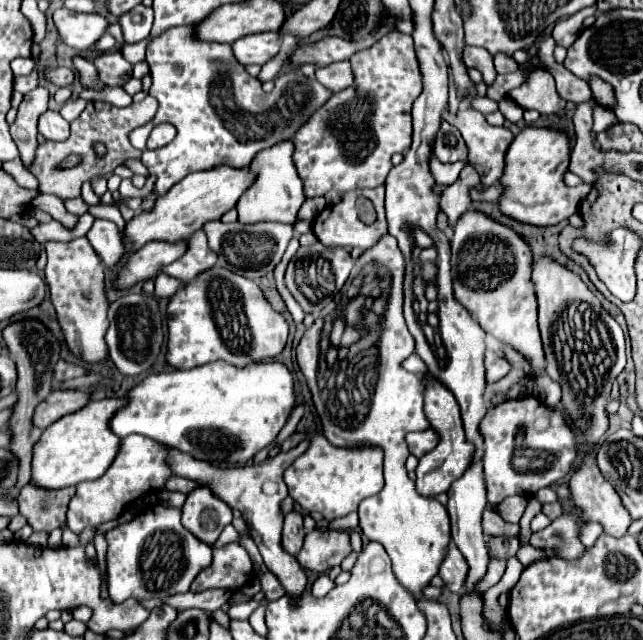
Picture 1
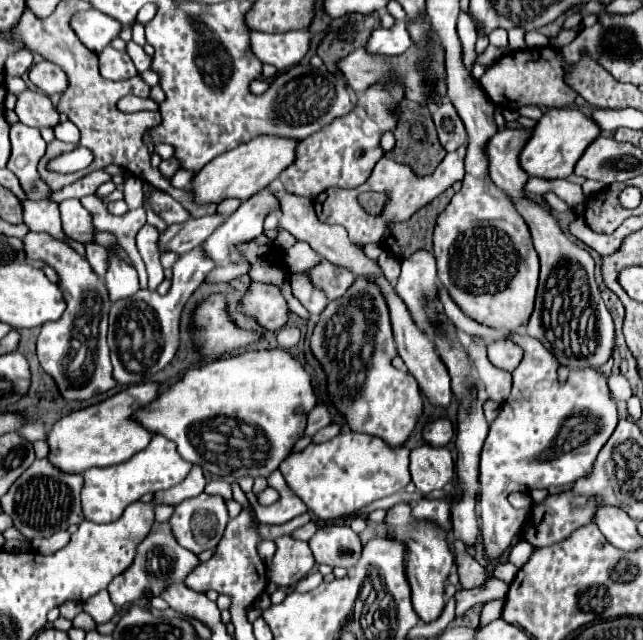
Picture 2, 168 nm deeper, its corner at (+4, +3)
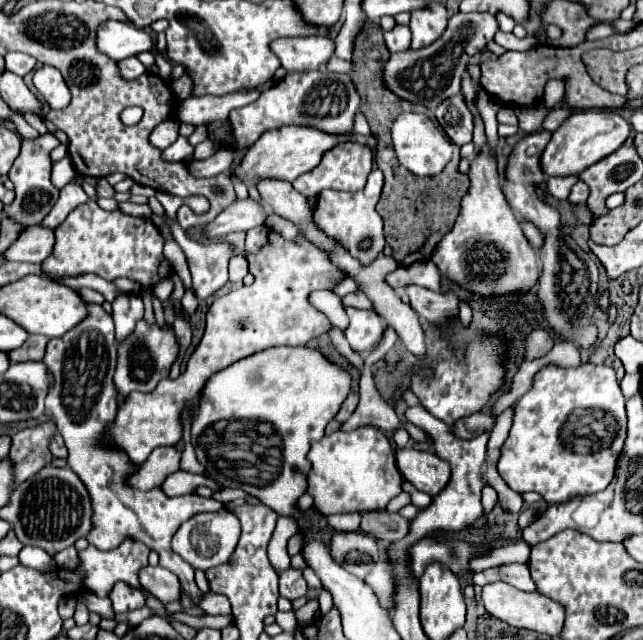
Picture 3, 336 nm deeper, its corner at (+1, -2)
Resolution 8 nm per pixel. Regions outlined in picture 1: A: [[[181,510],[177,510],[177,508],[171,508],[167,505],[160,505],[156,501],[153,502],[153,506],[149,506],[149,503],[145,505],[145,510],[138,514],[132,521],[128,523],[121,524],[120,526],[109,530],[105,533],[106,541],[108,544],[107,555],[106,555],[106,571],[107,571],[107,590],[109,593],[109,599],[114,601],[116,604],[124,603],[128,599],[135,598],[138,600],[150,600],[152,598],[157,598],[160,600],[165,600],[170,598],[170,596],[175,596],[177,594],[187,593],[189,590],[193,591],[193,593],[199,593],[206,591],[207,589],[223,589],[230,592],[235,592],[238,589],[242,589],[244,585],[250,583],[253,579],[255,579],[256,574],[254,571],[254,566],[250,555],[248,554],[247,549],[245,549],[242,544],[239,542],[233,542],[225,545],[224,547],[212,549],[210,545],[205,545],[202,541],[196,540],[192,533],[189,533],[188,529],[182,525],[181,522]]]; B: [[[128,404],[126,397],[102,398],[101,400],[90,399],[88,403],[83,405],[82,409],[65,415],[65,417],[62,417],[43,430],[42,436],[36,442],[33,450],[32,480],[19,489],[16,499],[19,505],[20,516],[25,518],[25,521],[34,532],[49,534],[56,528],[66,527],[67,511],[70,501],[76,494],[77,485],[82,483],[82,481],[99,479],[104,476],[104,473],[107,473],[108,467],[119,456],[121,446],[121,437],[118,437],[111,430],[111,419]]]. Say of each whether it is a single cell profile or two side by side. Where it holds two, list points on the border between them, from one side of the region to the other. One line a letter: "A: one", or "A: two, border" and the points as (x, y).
A: two, border (213, 549), (211, 562), (191, 582), (190, 589)
B: two, border (31, 482), (33, 481), (45, 488), (76, 486)

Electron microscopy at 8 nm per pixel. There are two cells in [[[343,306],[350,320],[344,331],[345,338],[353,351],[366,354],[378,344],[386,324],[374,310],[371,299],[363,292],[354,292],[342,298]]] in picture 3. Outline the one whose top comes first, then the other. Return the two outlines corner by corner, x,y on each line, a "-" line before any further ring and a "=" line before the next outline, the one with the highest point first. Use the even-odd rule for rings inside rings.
354,292
342,298
343,306
363,310
374,310
371,299
363,292
=
346,307
346,313
350,320
344,331
347,342
355,352
370,353
378,346
386,324
375,310

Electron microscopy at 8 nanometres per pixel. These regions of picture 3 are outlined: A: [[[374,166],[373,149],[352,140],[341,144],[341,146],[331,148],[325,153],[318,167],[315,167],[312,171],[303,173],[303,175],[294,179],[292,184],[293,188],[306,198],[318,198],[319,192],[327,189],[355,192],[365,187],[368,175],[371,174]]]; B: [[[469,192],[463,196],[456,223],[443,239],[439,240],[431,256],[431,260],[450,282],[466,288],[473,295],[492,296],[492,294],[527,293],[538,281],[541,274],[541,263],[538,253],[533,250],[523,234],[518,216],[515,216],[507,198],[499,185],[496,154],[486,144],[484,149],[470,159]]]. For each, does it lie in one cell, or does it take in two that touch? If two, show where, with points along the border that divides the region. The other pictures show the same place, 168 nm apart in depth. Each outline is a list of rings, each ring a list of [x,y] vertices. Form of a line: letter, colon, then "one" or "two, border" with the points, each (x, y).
A: one
B: one

